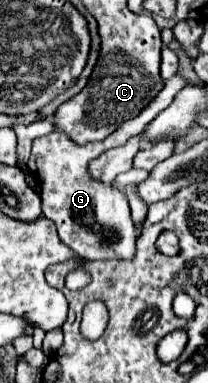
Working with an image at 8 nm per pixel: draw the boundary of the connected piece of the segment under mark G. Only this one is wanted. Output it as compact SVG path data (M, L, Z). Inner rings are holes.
M173 76L171 80L167 80L157 98L153 98L151 104L142 110L137 118L125 120L125 124L121 124L111 136L107 136L101 142L81 146L69 140L63 132L53 132L33 142L27 168L35 174L41 186L43 214L57 226L61 242L67 244L73 252L79 252L79 256L87 260L131 260L135 256L135 226L131 220L129 202L121 190L95 180L89 174L89 162L109 148L123 146L133 134L143 132L143 128L161 112L159 108L165 110L183 86L185 80L181 76Z

